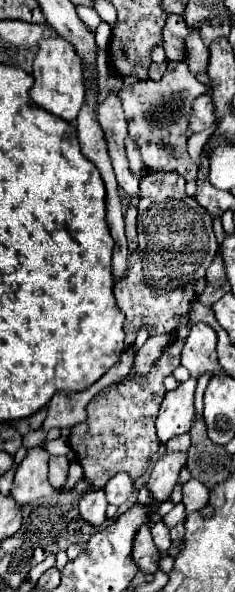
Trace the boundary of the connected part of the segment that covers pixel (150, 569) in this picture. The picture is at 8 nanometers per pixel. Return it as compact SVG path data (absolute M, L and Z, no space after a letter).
M148 525L140 527L140 531L136 531L136 543L132 545L132 559L138 563L140 571L144 571L144 573L154 573L158 569L160 553L152 541Z

